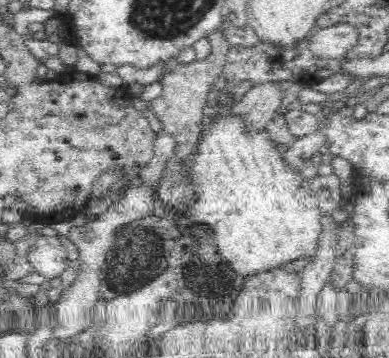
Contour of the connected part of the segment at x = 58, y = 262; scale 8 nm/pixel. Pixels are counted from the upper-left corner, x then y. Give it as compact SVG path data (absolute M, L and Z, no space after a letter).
M35 236L29 249L29 263L33 272L49 279L59 277L67 268L68 262L65 246L58 237Z

